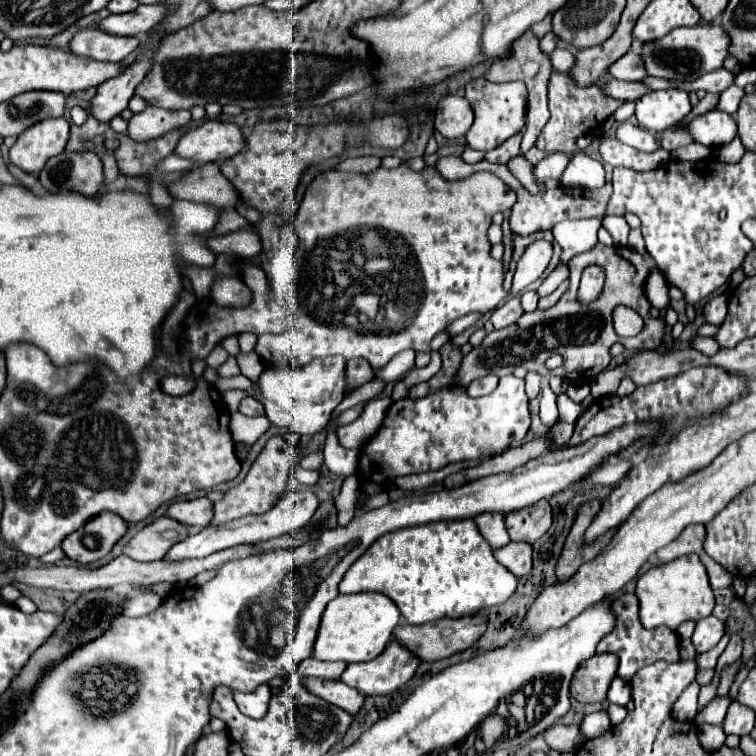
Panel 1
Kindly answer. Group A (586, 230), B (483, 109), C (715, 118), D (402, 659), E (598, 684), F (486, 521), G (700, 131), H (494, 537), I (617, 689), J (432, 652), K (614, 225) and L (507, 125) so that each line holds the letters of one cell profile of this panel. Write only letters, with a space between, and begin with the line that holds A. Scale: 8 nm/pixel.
A
B L
C G
D
E
F H
I
J
K

